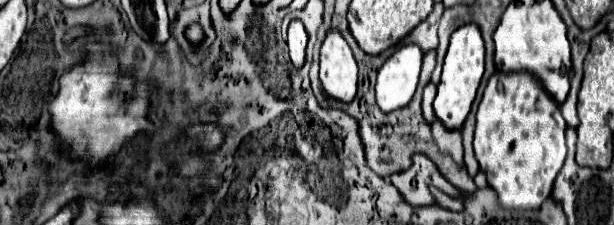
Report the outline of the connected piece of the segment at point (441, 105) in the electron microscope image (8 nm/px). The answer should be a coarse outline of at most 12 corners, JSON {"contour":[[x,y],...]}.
{"contour":[[476,25],[452,33],[436,119],[462,129],[484,75]]}

